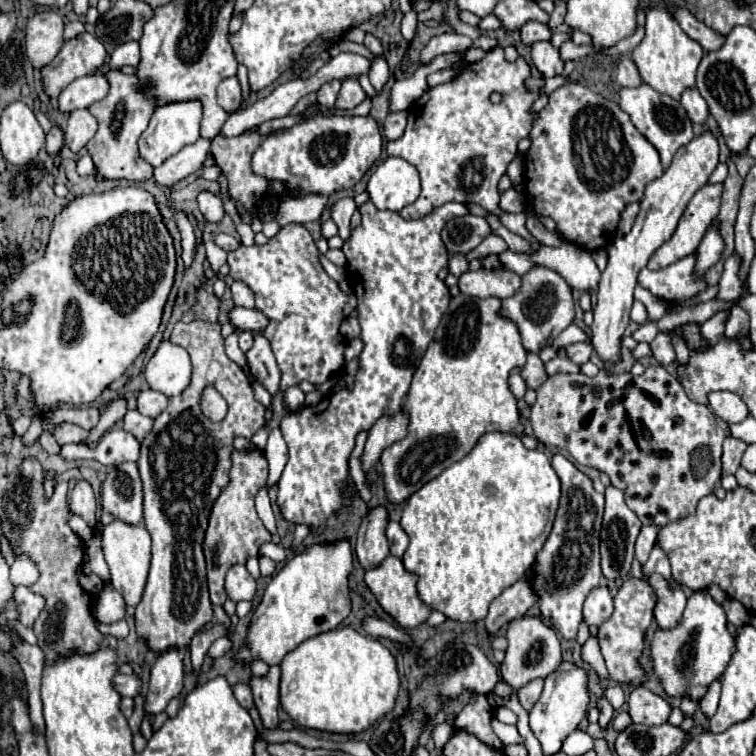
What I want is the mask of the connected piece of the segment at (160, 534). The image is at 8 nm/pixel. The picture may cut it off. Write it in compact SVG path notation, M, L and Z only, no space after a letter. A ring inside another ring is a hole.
M178 321L172 329L170 339L172 343L182 345L190 353L192 383L178 397L168 399L168 407L154 419L152 431L144 437L140 447L140 459L136 461L144 483L144 525L152 537L152 565L150 565L144 597L136 607L136 631L138 637L144 641L144 645L158 655L168 649L188 647L194 633L206 627L206 623L210 623L212 619L212 603L208 599L208 587L206 587L206 563L202 557L204 555L202 541L204 541L210 509L218 499L218 493L222 493L222 489L230 483L228 473L230 473L230 451L232 451L234 437L246 437L250 441L252 435L258 433L268 423L264 417L266 407L254 399L248 377L224 353L224 337L220 335L218 323ZM206 387L214 387L228 403L228 413L218 423L212 423L200 411L200 395L202 389Z

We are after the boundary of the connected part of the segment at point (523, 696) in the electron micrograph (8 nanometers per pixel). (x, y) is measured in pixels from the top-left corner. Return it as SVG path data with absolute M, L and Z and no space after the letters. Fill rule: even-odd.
M534 679L532 683L528 683L526 687L522 687L518 691L518 699L520 699L524 709L532 709L534 707L534 703L538 701L538 697L542 693L542 687L544 687L544 679Z

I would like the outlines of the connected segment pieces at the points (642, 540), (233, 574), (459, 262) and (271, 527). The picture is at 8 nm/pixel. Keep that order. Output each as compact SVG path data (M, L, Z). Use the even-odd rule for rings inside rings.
M644 525L640 529L640 535L636 539L636 559L640 563L646 563L652 547L656 545L656 537L658 537L658 527L656 525Z
M234 565L228 575L226 575L226 593L228 597L238 603L238 601L252 601L256 595L256 581L252 575L246 571L244 565Z
M458 253L458 255L452 255L452 257L450 257L450 261L448 261L448 271L450 271L452 275L456 275L456 277L460 277L462 273L466 273L466 271L468 271L468 261L464 259L464 255L462 255L462 253Z
M266 487L260 489L256 494L255 507L259 518L272 535L272 542L275 544L280 544L281 538L276 530L276 520Z

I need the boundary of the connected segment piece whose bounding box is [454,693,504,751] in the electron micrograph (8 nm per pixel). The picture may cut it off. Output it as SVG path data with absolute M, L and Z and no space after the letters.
M474 693L472 699L470 699L470 705L466 705L462 709L462 713L458 715L458 719L454 721L454 727L456 729L466 729L468 733L474 733L484 745L490 745L490 749L502 751L504 745L492 731L490 713L492 713L492 709L486 701L486 695Z

